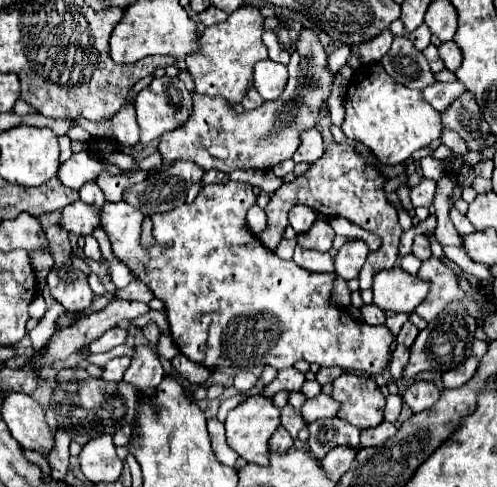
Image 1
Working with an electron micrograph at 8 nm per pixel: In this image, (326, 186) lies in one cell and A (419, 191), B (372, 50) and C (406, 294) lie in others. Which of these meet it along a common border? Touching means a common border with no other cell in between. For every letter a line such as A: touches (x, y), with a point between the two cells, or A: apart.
A: apart
B: apart
C: touches (379, 271)

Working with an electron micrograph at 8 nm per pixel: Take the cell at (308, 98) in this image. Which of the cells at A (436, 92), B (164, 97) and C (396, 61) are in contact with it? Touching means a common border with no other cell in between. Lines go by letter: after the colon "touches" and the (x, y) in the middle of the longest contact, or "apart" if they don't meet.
A: apart
B: touches (183, 122)
C: apart

